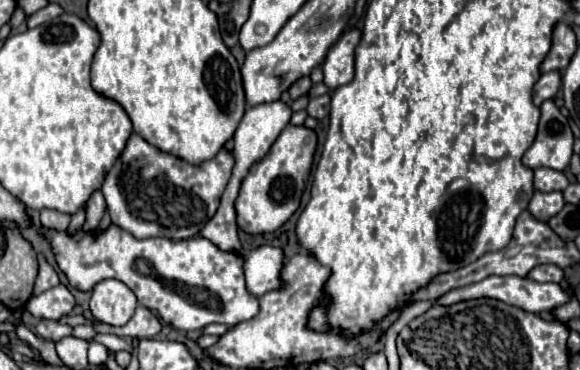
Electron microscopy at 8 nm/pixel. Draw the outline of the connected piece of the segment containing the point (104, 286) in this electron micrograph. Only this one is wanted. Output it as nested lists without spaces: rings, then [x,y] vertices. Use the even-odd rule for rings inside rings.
[[[103,279],[93,287],[89,307],[97,321],[125,325],[137,309],[137,297],[119,279]]]

